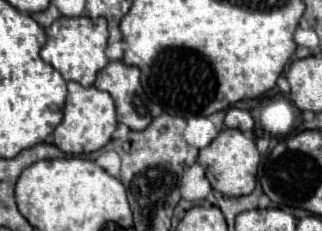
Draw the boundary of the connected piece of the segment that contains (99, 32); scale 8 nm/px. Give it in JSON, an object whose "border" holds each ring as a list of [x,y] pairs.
{"border":[[[79,16],[79,18],[57,18],[47,30],[47,44],[41,48],[41,58],[43,62],[51,64],[65,80],[79,82],[81,86],[93,86],[99,70],[107,66],[107,20],[105,18],[89,18],[89,16]]]}

